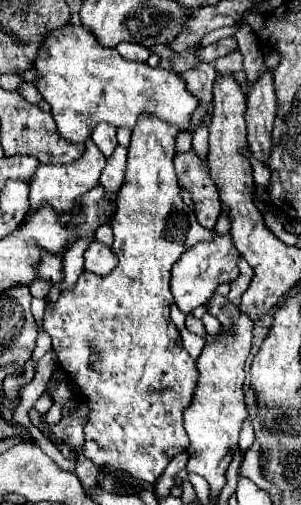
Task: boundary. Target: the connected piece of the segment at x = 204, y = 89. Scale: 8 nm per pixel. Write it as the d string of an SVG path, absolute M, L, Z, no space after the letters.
M207 62L197 64L193 72L185 72L187 90L201 102L201 106L193 112L193 118L191 118L193 124L189 124L187 132L193 132L201 124L201 118L207 114L207 104L213 98L213 80L215 80L215 68L213 64L207 64Z

